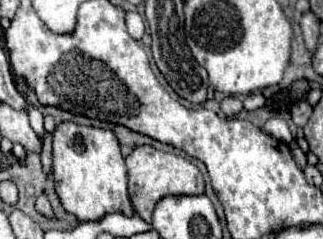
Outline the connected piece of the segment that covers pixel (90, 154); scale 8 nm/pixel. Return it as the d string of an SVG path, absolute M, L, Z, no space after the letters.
M64 122L56 126L52 138L54 138L52 172L56 182L56 194L66 212L74 214L80 222L102 220L102 216L110 212L134 216L134 208L130 204L126 190L128 184L126 164L120 154L120 144L114 132Z

